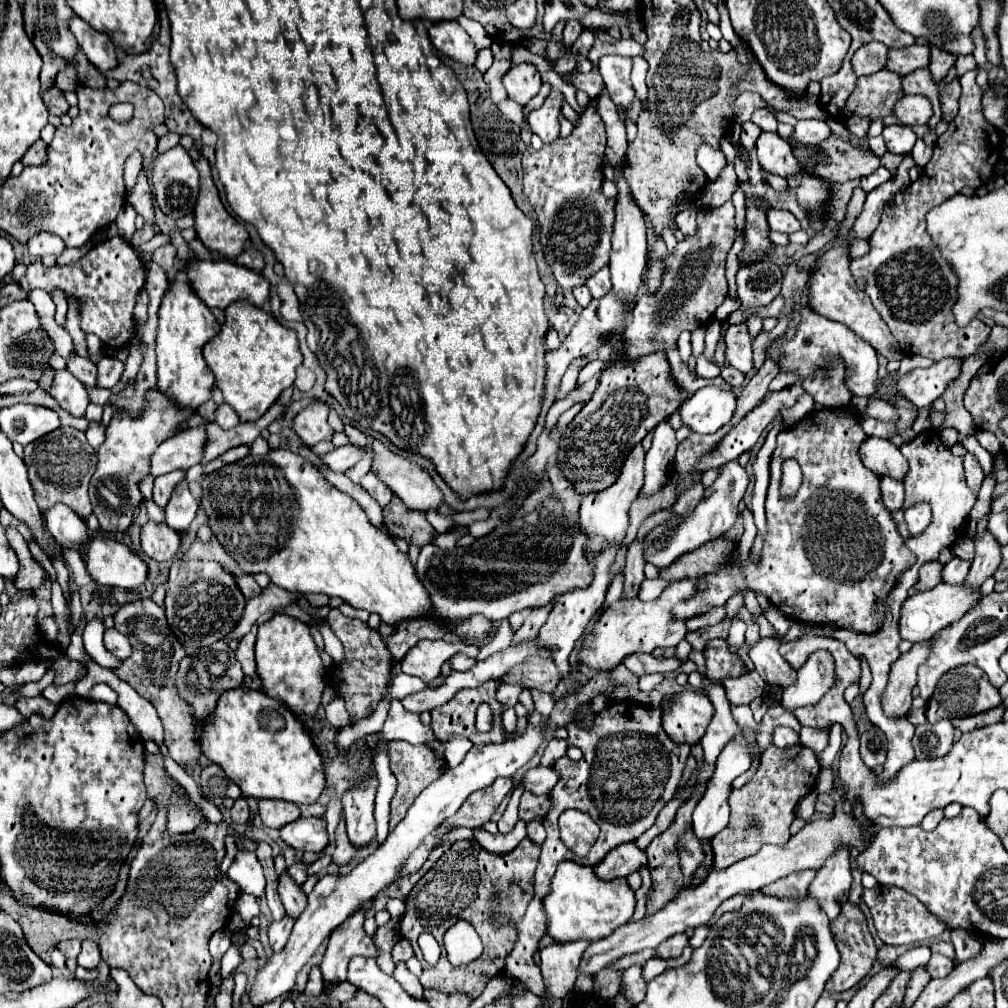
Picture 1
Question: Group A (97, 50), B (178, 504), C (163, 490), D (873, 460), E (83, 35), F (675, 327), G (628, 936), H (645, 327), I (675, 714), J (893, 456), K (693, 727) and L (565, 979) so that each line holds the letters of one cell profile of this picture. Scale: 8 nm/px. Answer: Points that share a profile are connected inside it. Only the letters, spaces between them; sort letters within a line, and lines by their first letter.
A E
B
C
D J
F H
G
I K
L

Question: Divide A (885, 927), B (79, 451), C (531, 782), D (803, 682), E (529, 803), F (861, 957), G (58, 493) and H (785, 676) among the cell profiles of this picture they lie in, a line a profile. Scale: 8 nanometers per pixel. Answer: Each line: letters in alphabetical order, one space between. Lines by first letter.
A
B G
C
D
E
F
H

